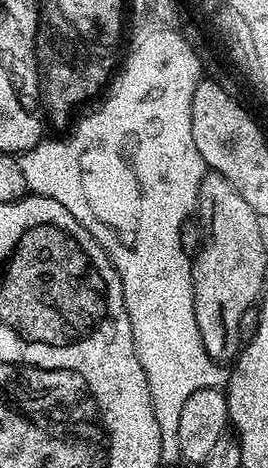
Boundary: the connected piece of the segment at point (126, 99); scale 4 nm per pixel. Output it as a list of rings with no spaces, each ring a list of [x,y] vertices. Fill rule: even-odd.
[[[155,43],[151,47],[137,49],[135,63],[125,61],[121,78],[119,78],[119,73],[116,80],[112,82],[111,88],[108,90],[108,93],[110,92],[109,98],[107,98],[107,93],[104,100],[96,106],[98,109],[90,117],[83,118],[84,116],[82,116],[76,122],[75,128],[72,130],[74,133],[70,137],[61,137],[58,141],[42,139],[34,149],[28,149],[25,153],[20,154],[19,157],[26,190],[38,197],[55,199],[55,203],[67,207],[67,211],[71,211],[71,215],[80,225],[84,225],[92,230],[93,238],[101,244],[102,249],[105,250],[106,255],[109,257],[109,262],[117,268],[117,274],[122,277],[121,286],[125,294],[127,315],[133,318],[133,342],[137,348],[137,354],[141,357],[143,371],[147,375],[147,383],[151,391],[151,403],[155,411],[155,423],[159,423],[161,447],[162,450],[168,452],[169,450],[172,452],[178,450],[179,415],[183,411],[183,405],[187,403],[187,399],[191,399],[191,395],[195,395],[200,389],[216,389],[224,386],[227,381],[227,373],[221,370],[224,368],[210,357],[209,352],[205,350],[203,339],[199,335],[199,327],[195,323],[195,303],[193,302],[193,262],[190,254],[187,255],[181,250],[181,228],[184,227],[185,220],[192,213],[194,216],[198,212],[197,189],[200,187],[201,180],[205,178],[207,172],[205,159],[193,127],[193,100],[195,99],[195,91],[193,90],[193,80],[195,79],[194,58],[195,53],[193,51],[179,47],[174,43]]]

